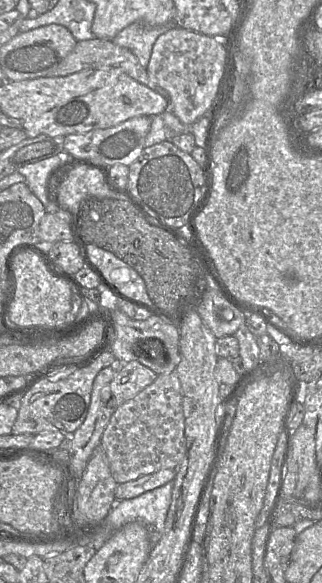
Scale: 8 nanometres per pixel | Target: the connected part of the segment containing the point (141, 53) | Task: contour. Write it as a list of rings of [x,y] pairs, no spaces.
[[[134,22],[123,28],[112,41],[121,47],[129,49],[139,63],[147,68],[153,45],[171,25],[148,26],[141,22]]]

